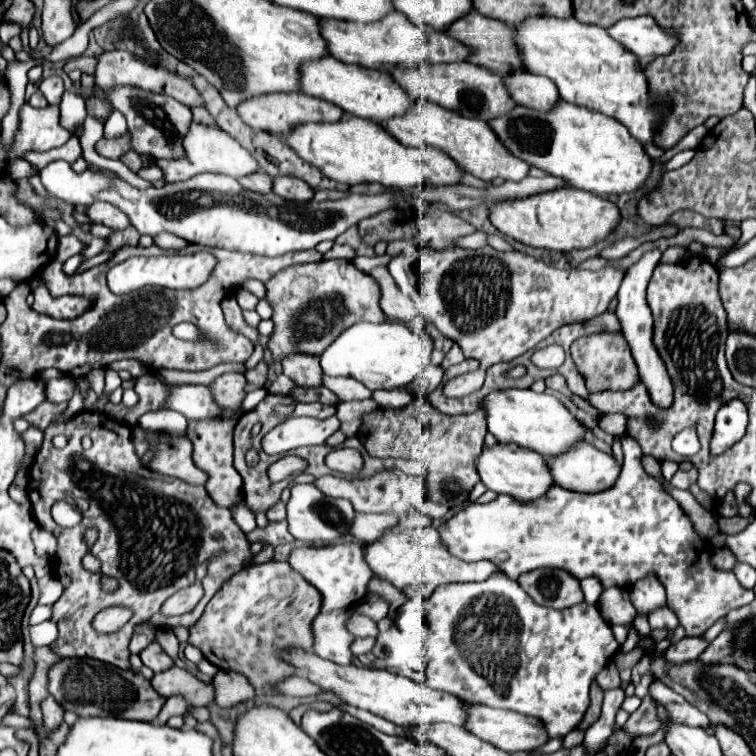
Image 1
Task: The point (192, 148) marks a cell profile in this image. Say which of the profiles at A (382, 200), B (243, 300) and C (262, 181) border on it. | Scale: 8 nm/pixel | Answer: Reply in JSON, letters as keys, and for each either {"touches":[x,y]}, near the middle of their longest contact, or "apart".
{"A":{"touches":[201,173]},"B":"apart","C":{"touches":[248,174]}}

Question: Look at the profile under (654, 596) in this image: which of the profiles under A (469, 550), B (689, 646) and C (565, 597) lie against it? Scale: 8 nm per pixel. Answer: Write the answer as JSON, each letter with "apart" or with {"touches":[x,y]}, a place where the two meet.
{"A":{"touches":[659,582]},"B":"apart","C":"apart"}

